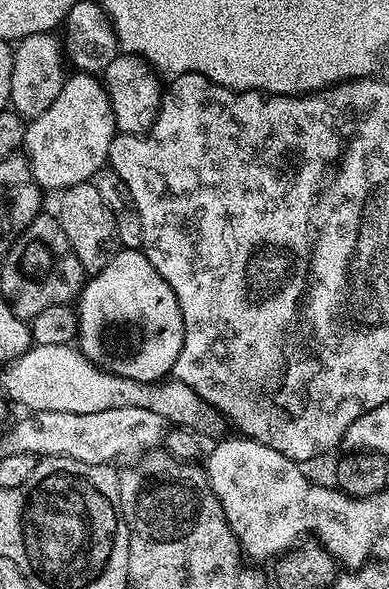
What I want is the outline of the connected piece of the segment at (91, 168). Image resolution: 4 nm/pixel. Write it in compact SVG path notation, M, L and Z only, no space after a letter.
M75 72L68 77L57 100L53 100L53 104L49 104L49 108L45 108L41 116L27 122L22 149L25 151L27 161L31 164L31 176L38 186L47 192L50 190L62 192L70 186L92 181L97 171L108 165L109 144L115 139L116 133L113 108L109 104L109 96L102 81L94 74Z

